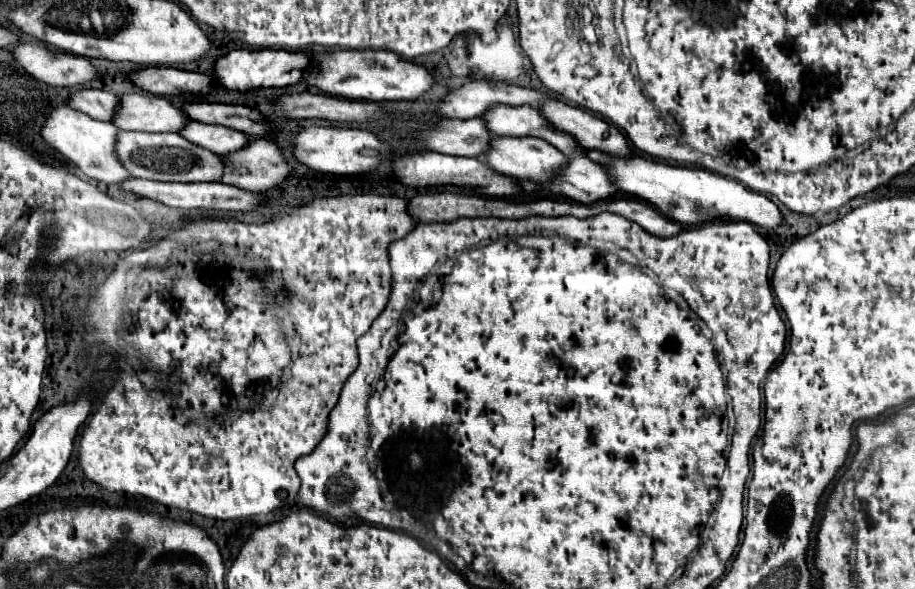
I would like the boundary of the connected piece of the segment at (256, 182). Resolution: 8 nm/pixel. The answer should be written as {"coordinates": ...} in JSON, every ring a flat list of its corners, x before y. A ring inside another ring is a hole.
{"coordinates":[[254,140,236,152,224,154,222,164,224,176,220,182,248,192,270,190,290,176,290,168,284,162,282,152,268,140],[234,164,240,166,238,172,232,170]]}

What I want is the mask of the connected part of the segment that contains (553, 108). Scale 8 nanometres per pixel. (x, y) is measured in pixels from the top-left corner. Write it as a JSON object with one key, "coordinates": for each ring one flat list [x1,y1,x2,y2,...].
{"coordinates":[[554,98,554,100,544,100,538,106,538,110,546,118,548,124,570,134,586,148,592,148,592,150,596,148,606,154,632,156,626,138,622,136,622,132,616,126,596,118,594,114,590,114,578,106,570,106,566,102]]}

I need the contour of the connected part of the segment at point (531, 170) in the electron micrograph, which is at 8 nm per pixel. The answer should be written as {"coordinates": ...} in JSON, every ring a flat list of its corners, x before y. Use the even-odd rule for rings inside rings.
{"coordinates":[[496,136,490,140,486,154,482,152,478,160,490,166,492,170,498,170,498,174,512,176,512,178,550,178,550,174,554,174,558,166,564,166,568,162,568,158,560,150,556,150,542,138,530,138,530,136,524,136,524,138]]}

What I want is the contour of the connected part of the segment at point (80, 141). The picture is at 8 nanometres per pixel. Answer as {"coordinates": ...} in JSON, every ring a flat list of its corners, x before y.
{"coordinates":[[56,106,40,128,40,136,50,148,66,156,70,162,74,162,88,178,104,182,104,184,116,184,130,178,130,174,122,170,122,164,118,162,118,158,114,158,116,134,118,130,114,130,110,122,94,120,78,110,72,110,70,106]]}

